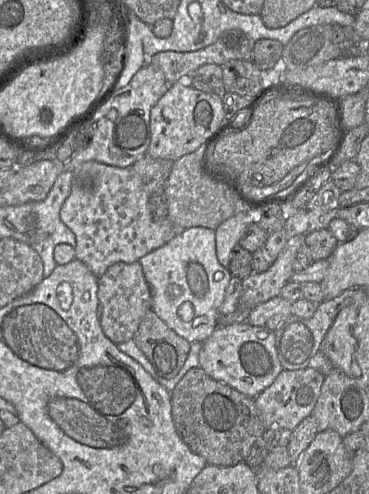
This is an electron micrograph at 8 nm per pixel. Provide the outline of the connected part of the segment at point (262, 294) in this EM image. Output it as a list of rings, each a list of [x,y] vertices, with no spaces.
[[[304,235],[289,238],[277,258],[264,272],[252,273],[242,280],[238,306],[253,309],[257,305],[280,295],[284,285],[294,273],[293,261],[302,249]]]

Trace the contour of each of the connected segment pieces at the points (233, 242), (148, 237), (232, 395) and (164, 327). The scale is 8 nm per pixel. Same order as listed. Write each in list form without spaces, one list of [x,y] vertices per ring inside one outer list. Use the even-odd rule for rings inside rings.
[[[249,209],[247,213],[238,213],[226,219],[215,229],[216,256],[223,267],[229,267],[231,251],[239,244],[242,234],[251,223],[252,211]]]
[[[87,161],[68,171],[72,171],[71,190],[60,210],[60,218],[75,235],[75,259],[84,263],[97,278],[116,263],[138,262],[141,257],[163,246],[177,234],[178,230],[169,219],[162,222],[153,220],[149,208],[149,195],[132,166],[121,168]]]
[[[200,367],[189,369],[178,381],[171,392],[171,404],[172,419],[180,438],[193,453],[204,458],[208,465],[230,467],[245,462],[251,447],[265,430],[254,398],[212,379]]]
[[[153,310],[146,313],[132,340],[156,373],[165,378],[178,375],[190,349],[189,342],[173,331]]]

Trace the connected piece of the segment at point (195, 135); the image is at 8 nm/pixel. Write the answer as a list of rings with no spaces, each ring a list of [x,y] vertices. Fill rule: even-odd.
[[[185,78],[169,85],[165,94],[150,111],[150,142],[147,154],[154,158],[176,161],[209,142],[224,129],[225,120],[222,98],[188,85]]]

